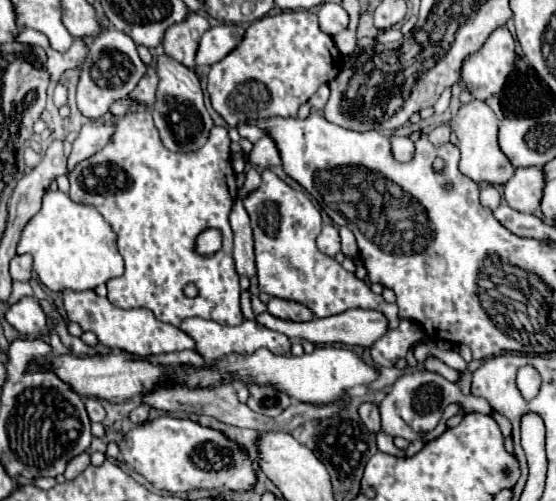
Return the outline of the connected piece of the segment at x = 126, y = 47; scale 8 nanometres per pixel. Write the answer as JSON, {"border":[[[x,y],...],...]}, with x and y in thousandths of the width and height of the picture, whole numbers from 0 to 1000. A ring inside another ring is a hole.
{"border":[[[210,58],[185,62],[160,86],[160,102],[149,122],[146,154],[138,166],[138,214],[149,230],[164,238],[182,238],[196,226],[196,214],[207,202],[228,194],[246,174],[261,146],[264,130],[254,122],[243,82],[228,66],[218,66]]]}

